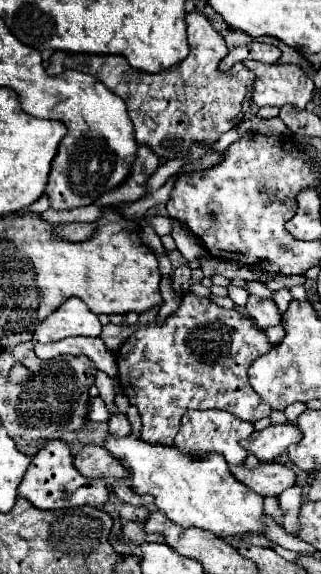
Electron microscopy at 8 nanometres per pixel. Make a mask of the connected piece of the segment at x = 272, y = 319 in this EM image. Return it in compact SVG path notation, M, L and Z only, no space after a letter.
M250 295L248 297L248 305L246 305L246 311L248 315L262 327L272 327L272 325L278 325L280 323L280 311L276 307L274 301L268 301L268 299L260 299L256 295Z

